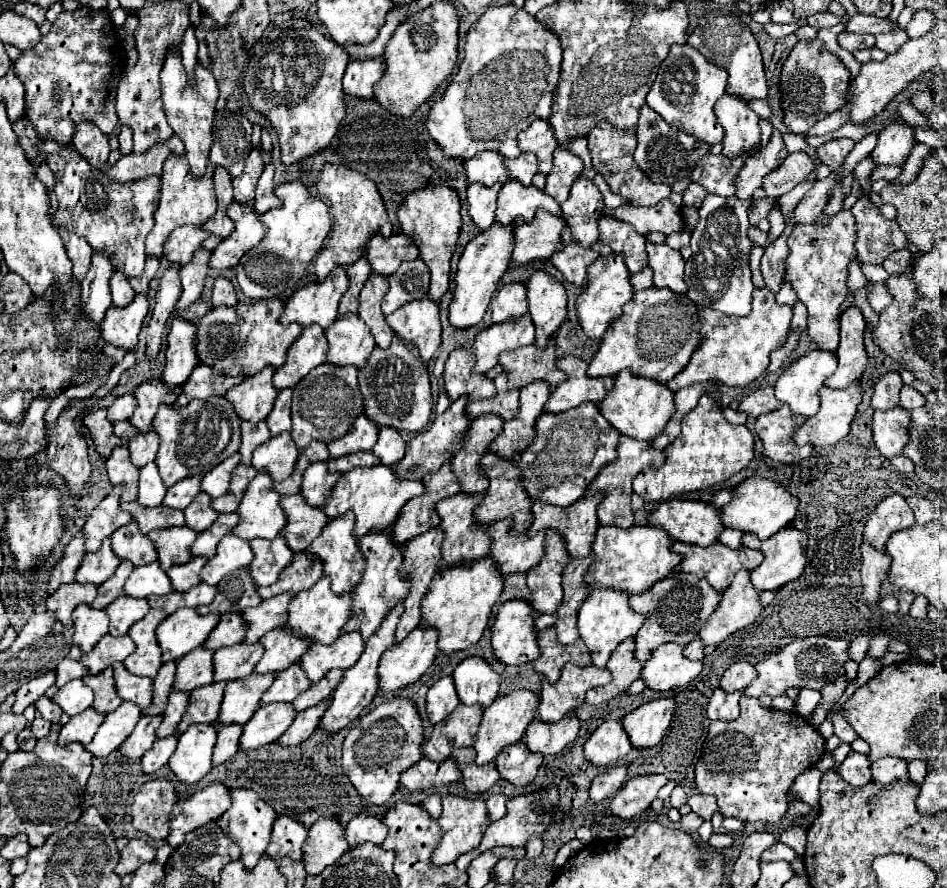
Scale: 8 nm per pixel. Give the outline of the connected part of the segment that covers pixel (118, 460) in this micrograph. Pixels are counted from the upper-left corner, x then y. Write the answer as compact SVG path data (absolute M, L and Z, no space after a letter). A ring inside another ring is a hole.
M119 446L113 450L111 458L105 462L107 466L107 476L109 482L115 484L123 484L123 494L121 500L123 502L131 502L137 500L137 478L139 478L139 468L131 464L129 460L129 452L125 446Z

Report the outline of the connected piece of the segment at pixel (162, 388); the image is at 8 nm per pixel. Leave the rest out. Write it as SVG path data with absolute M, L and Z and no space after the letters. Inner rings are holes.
M161 380L153 382L143 382L135 392L137 398L137 408L133 416L129 418L131 426L135 426L139 432L149 432L151 430L151 420L161 404L173 404L179 396L179 388L167 388Z

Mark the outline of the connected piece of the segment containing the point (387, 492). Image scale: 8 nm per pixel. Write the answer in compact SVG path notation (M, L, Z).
M373 466L373 468L353 468L351 472L341 474L341 478L335 482L335 488L331 488L331 500L323 504L323 512L329 520L335 516L343 516L345 512L355 514L355 538L361 540L367 532L381 532L387 530L395 520L399 510L409 502L411 498L419 496L423 492L421 480L399 480L395 472L389 466Z

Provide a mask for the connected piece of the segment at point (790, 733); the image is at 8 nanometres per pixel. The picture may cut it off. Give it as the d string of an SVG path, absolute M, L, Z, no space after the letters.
M747 696L741 698L739 706L741 706L741 716L737 720L711 722L709 734L701 750L701 758L695 766L697 790L701 794L715 796L719 812L723 816L735 816L743 822L779 822L787 810L787 800L785 800L787 788L801 772L815 766L815 762L825 752L825 740L815 726L811 726L805 718L801 718L795 712L777 712L773 708L763 708L759 706L757 698L747 698Z

